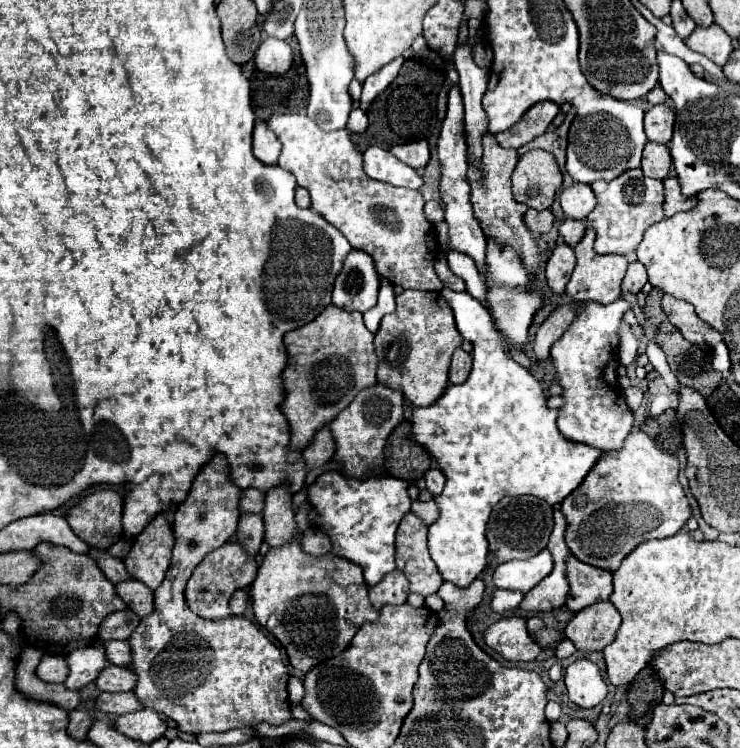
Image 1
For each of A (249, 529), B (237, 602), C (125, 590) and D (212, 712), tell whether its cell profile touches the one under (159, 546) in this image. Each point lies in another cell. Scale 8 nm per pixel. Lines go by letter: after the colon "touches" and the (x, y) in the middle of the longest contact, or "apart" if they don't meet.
A: apart
B: apart
C: touches (142, 582)
D: touches (170, 558)

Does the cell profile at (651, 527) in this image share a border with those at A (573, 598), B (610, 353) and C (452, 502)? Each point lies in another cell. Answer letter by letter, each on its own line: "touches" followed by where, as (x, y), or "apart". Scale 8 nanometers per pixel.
A: touches (590, 564)
B: touches (622, 445)
C: touches (583, 478)

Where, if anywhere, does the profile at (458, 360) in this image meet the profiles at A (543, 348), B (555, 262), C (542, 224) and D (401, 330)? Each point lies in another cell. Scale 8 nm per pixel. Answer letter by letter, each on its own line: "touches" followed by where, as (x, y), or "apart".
A: apart
B: apart
C: apart
D: touches (449, 364)

